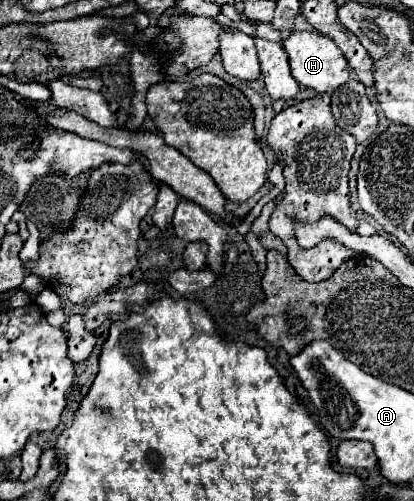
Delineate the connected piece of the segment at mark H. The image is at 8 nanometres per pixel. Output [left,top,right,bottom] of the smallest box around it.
[281,32,351,94]

